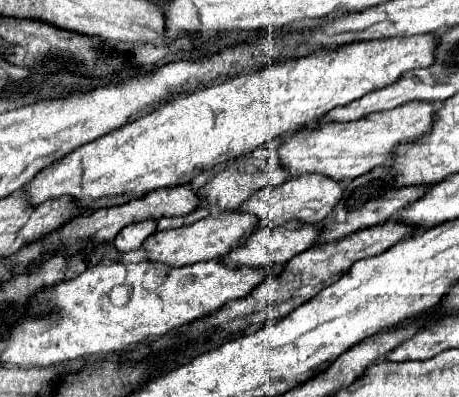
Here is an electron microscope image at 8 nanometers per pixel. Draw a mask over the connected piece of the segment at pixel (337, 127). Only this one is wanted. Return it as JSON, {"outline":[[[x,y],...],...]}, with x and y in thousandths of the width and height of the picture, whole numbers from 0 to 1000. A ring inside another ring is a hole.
{"outline":[[[887,257],[843,282],[804,287],[773,307],[717,307],[691,327],[664,327],[643,343],[625,343],[608,368],[595,373],[590,403],[603,403],[612,418],[630,423],[634,443],[691,433],[721,443],[725,453],[769,453],[786,438],[800,438],[817,418],[856,403],[865,368],[930,343],[930,332],[939,332],[939,312],[948,307],[948,282],[952,262]]]}

